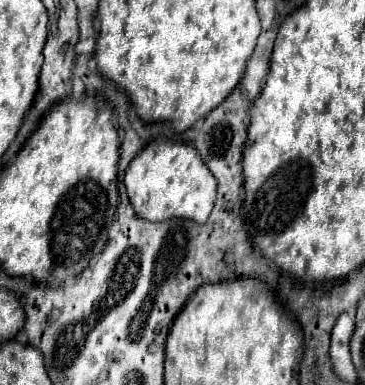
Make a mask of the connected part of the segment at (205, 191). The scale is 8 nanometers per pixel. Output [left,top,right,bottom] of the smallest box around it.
[125,138,217,224]

